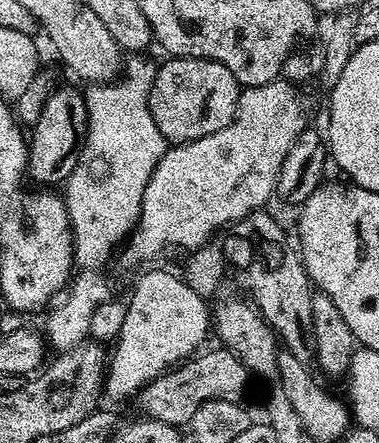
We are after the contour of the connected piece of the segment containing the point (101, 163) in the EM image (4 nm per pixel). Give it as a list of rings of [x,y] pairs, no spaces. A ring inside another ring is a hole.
[[[134,53],[125,60],[124,77],[109,83],[95,83],[85,88],[86,134],[78,164],[64,180],[64,202],[70,218],[70,230],[74,233],[74,262],[83,272],[94,273],[110,259],[114,250],[127,242],[134,228],[139,226],[144,189],[164,153],[168,149],[166,138],[160,133],[150,112],[150,90],[156,63],[145,59],[146,55]]]

